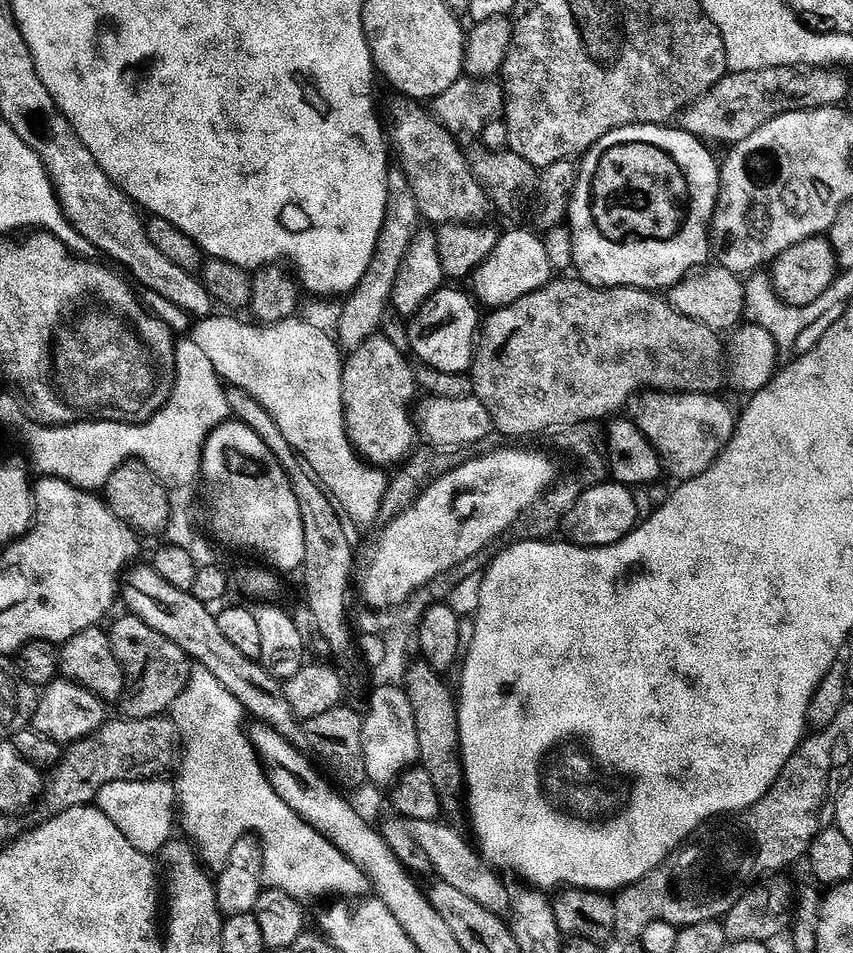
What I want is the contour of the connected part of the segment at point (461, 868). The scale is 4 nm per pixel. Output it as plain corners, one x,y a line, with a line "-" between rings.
431,821
425,825
423,832
420,833
421,847
418,852
434,863
435,870
448,885
478,903
475,905
485,911
501,915
507,913
506,910
510,906
510,894
503,882
498,880
496,876
498,874
491,867
485,867
477,851
468,849
467,842
460,840
458,833
452,833
440,823

